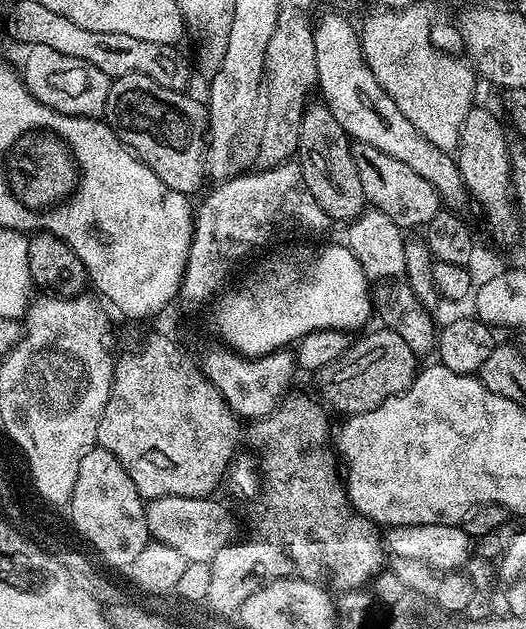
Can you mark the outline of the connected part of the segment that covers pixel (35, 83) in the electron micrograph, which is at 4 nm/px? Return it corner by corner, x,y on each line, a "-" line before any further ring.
31,45
24,52
23,80
35,100
51,107
56,113
66,113
72,117
97,119
104,114
111,79
99,71
99,67
91,67
91,63
83,63
83,59
75,59
71,55
62,55
52,47

